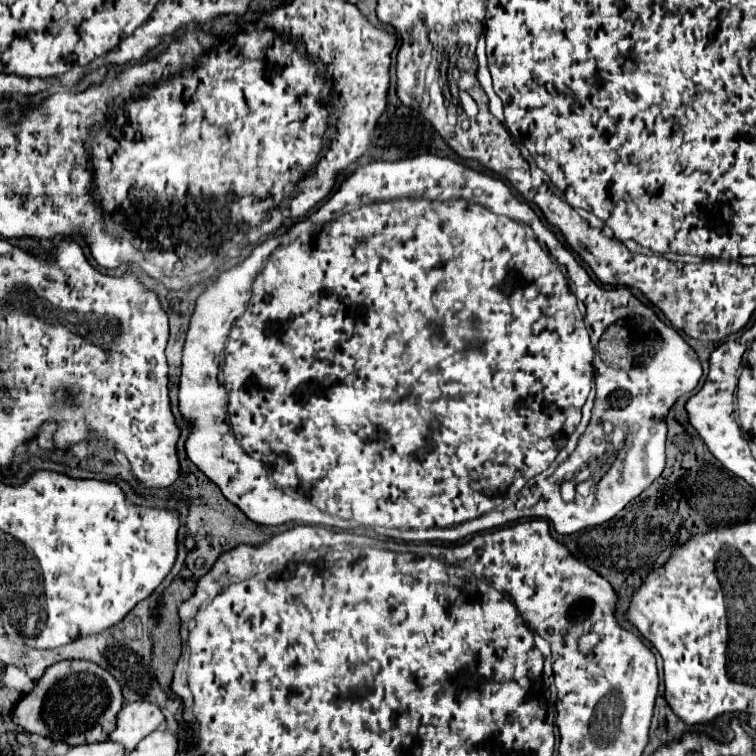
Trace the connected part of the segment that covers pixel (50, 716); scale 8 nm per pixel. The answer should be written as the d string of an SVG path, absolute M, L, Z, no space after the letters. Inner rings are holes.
M60 661L50 665L36 681L32 693L16 703L12 721L24 731L50 737L52 741L60 739L68 745L96 743L108 739L108 731L116 727L116 715L122 705L120 685L108 671L88 661Z

